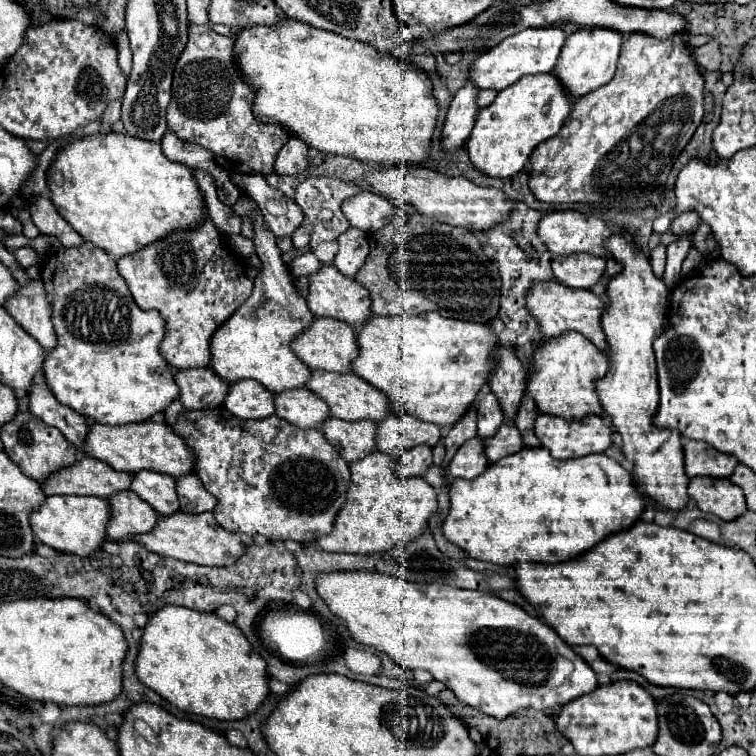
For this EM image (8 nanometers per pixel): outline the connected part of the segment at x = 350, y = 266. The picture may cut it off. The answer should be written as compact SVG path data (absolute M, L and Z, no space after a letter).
M348 228L338 238L340 250L334 256L334 266L348 278L354 278L356 272L362 268L366 256L368 256L368 236L366 232L358 228Z

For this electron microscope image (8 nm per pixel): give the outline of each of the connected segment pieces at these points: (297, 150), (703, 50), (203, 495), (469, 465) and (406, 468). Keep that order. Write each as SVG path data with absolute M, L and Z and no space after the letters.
M292 136L286 146L280 150L276 162L274 162L274 172L276 174L300 174L306 170L308 164L308 146Z
M712 40L692 52L692 58L702 70L718 70L720 68L720 48L718 42Z
M196 474L178 478L178 496L182 502L182 512L190 514L212 512L218 504L218 500L204 488L204 484Z
M472 438L464 446L460 446L460 450L452 458L448 470L450 470L452 478L472 480L472 478L480 476L488 468L488 464L490 462L486 458L482 438Z
M416 446L414 450L408 450L396 466L398 478L416 478L424 476L424 472L432 464L432 448L428 446Z

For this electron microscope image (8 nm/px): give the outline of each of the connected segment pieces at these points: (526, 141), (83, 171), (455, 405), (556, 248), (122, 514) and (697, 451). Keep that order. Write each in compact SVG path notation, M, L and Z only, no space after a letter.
M534 74L520 78L506 90L500 90L494 102L480 108L472 134L466 140L466 152L476 170L494 178L508 178L524 170L530 152L544 140L558 134L562 122L572 110L572 98L560 86L554 74Z
M110 132L106 136L96 134L92 138L66 142L48 170L48 188L52 190L52 204L58 214L62 214L62 218L66 218L86 242L92 242L118 258L134 254L174 230L194 230L206 220L206 200L192 168L168 160L158 142L140 140L128 134Z
M428 312L424 316L372 316L358 332L358 346L360 356L352 362L354 374L382 390L390 398L394 412L412 414L418 420L452 428L472 404L476 404L478 392L494 372L494 348L498 346L498 336L486 324L452 320L438 312Z
M566 210L566 212L544 214L544 218L540 222L540 228L538 228L538 234L540 234L542 242L546 242L548 250L554 256L574 254L574 252L590 252L594 256L608 258L610 252L604 248L604 240L608 236L612 236L614 232L610 230L610 226L602 218L596 218L596 216L590 216L590 214L582 214L582 212L576 212L576 210Z
M132 490L114 494L114 498L108 500L112 504L112 518L106 530L112 540L128 542L138 534L150 532L160 520L160 514Z
M684 442L684 462L688 478L694 476L712 476L712 478L730 478L738 466L738 458L722 454L706 442Z

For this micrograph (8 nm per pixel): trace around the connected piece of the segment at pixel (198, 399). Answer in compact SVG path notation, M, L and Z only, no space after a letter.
M190 368L176 374L180 402L186 410L208 410L222 406L230 384L210 368Z

